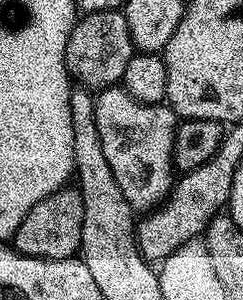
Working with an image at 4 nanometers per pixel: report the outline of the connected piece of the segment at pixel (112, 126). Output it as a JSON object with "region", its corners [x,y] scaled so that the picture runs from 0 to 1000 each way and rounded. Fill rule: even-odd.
{"region":[[[502,290],[420,300],[391,327],[391,367],[416,490],[498,623],[498,650],[514,650],[539,693],[560,703],[617,703],[667,683],[728,600],[728,567],[712,547],[724,377],[683,343],[580,343]]]}

